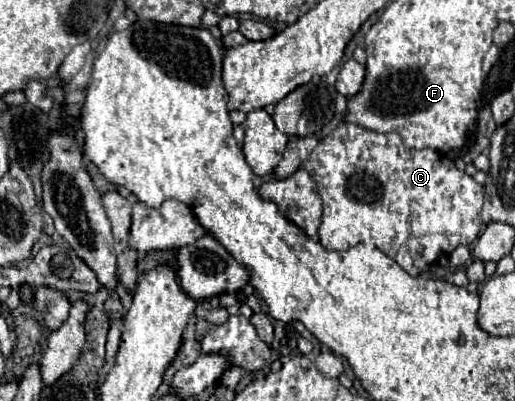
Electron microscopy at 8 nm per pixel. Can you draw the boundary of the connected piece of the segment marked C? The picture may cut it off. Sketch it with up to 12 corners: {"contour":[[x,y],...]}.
{"contour":[[341,123],[303,163],[329,251],[411,277],[481,232],[483,185]]}

